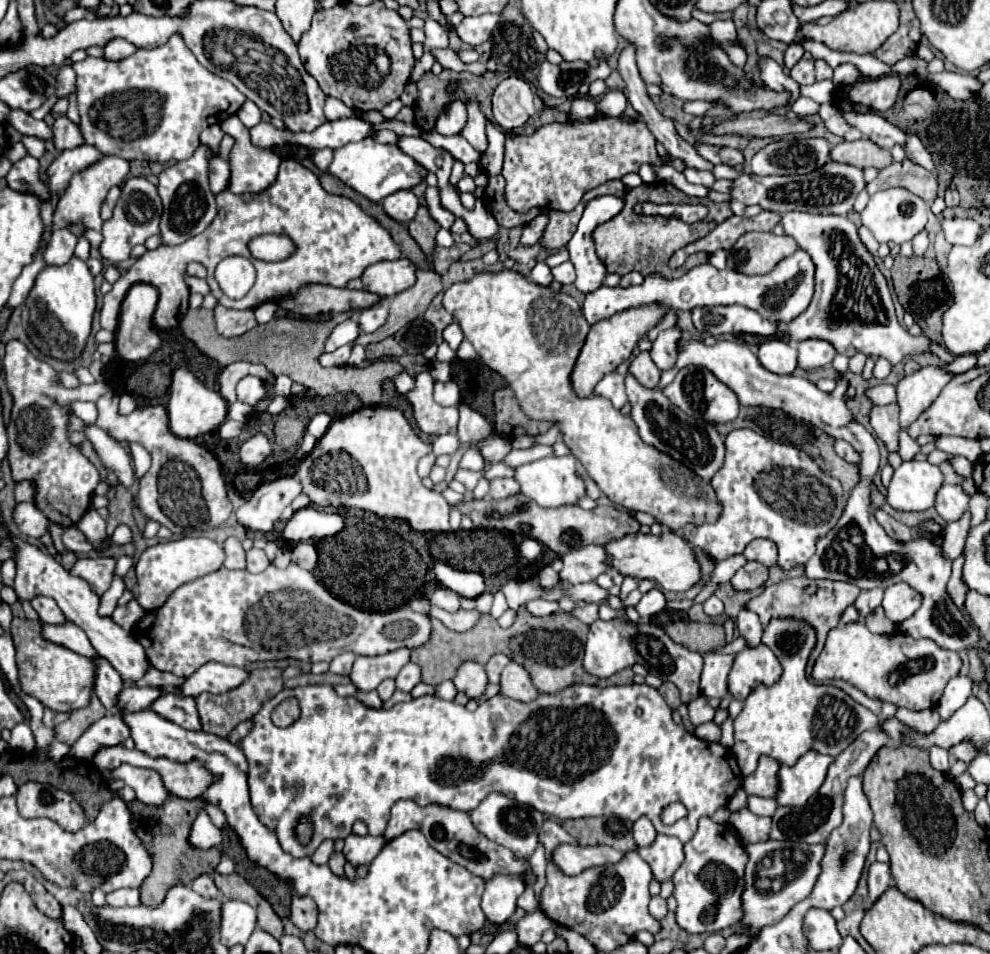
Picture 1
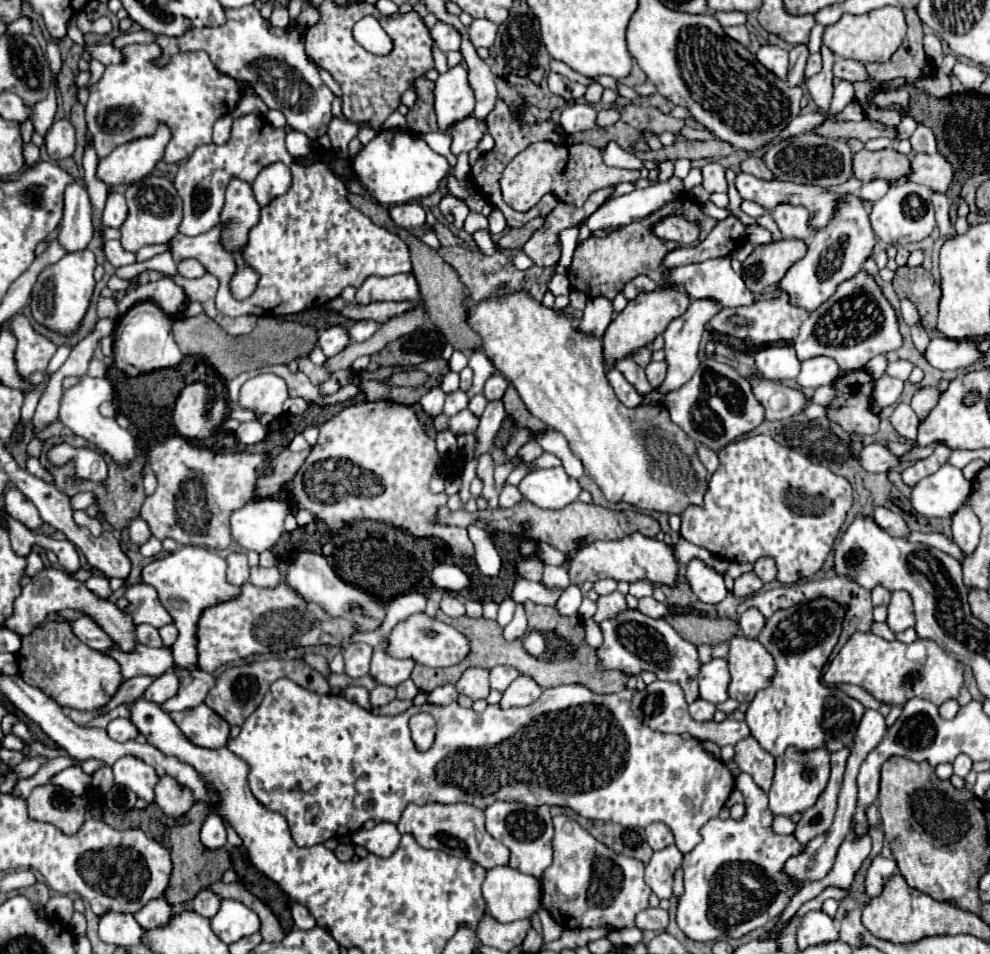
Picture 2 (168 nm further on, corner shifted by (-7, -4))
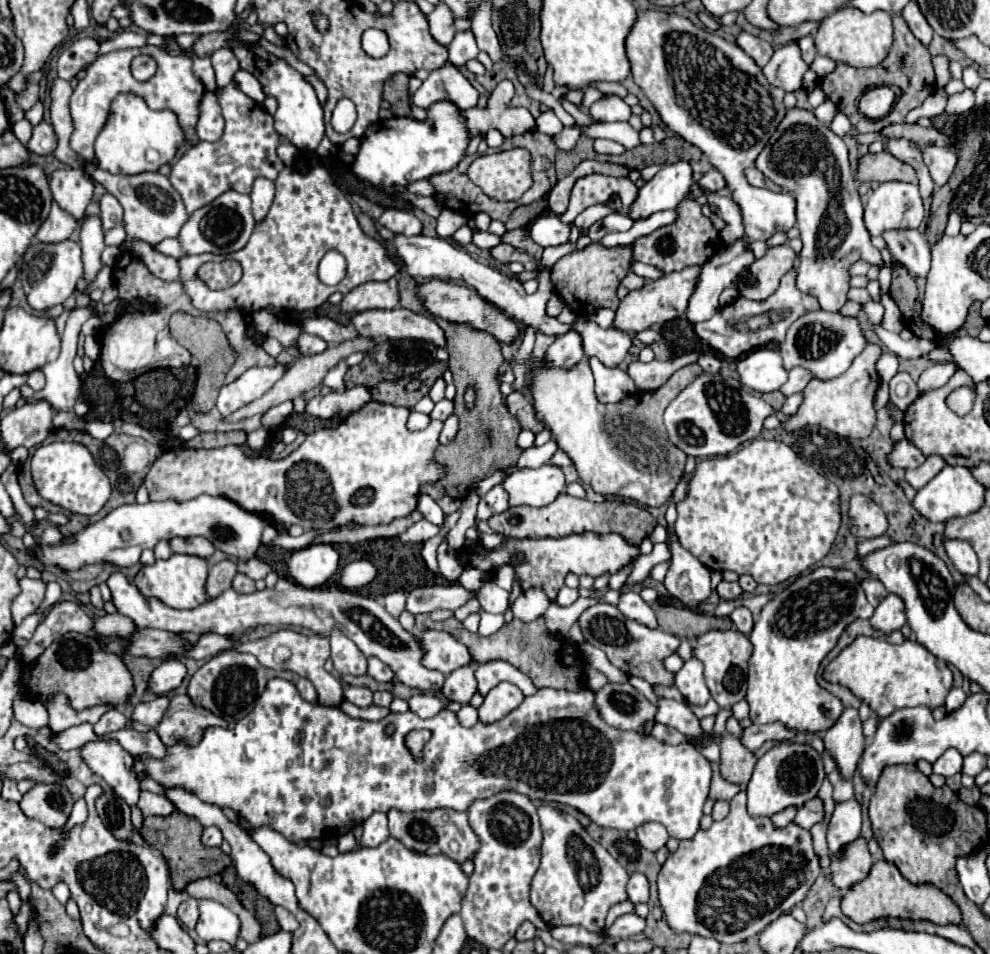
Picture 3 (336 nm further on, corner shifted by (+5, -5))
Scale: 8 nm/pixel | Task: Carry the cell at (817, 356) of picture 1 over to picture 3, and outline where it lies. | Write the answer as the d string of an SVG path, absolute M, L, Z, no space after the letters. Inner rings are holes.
M792 368L792 370L788 372L788 382L780 388L780 392L782 392L784 396L792 396L792 394L796 394L796 392L802 392L804 386L806 386L810 380L812 380L812 374L810 374L808 370L804 370L804 368Z

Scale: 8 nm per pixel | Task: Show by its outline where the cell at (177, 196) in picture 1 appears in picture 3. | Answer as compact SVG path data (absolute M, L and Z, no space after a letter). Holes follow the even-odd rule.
M234 80L222 90L216 90L216 94L226 122L222 138L216 142L198 142L192 146L172 166L170 174L170 182L182 194L188 214L210 204L230 188L242 194L250 194L252 182L256 178L264 176L268 180L276 180L284 168L284 162L276 154L276 148L280 146L280 134L274 130L274 118L260 104L248 98Z

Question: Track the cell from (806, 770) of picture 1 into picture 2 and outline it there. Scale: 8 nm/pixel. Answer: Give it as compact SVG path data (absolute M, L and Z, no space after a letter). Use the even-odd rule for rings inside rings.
M788 747L786 753L776 759L774 783L768 793L772 813L788 817L794 813L804 813L816 803L818 795L826 789L828 777L830 777L830 753L824 747L806 753L798 753L794 747Z

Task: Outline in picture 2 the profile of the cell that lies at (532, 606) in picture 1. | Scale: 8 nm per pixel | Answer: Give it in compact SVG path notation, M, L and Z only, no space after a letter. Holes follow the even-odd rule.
M570 585L562 597L556 601L556 611L560 615L576 615L578 613L578 607L582 603L582 591L576 587L576 585Z

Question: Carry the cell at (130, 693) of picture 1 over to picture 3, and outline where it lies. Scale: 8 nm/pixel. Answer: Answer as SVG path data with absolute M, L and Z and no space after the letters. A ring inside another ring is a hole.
M166 660L152 672L148 682L148 692L158 696L168 694L176 690L184 678L186 678L186 666L180 660Z

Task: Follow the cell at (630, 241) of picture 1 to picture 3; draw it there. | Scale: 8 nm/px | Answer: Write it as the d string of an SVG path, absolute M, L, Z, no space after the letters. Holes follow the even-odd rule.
M594 242L584 250L560 258L554 264L552 268L554 292L566 302L568 308L572 308L580 316L592 316L600 308L616 310L616 288L620 286L620 280L628 274L630 264L632 264L630 246L604 248L602 244Z

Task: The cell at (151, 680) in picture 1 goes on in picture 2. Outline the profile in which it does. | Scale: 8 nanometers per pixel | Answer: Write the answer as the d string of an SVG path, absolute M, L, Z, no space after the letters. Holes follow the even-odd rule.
M138 675L134 679L128 679L120 685L120 689L116 691L116 695L110 699L108 705L102 707L102 711L108 711L108 709L114 709L118 705L124 705L124 703L132 703L136 699L140 699L146 691L146 687L154 681L154 677L148 677L148 675Z

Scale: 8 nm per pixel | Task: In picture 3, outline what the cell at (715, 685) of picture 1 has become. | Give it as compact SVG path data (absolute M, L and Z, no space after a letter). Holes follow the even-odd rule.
M696 658L684 662L684 666L674 674L674 686L688 704L704 706L710 700L710 690L702 674L702 662Z

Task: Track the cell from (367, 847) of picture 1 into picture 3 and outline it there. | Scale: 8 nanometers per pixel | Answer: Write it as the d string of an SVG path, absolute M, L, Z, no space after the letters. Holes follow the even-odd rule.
M374 812L364 824L364 834L362 834L362 846L378 846L382 844L390 834L388 834L388 818L384 812Z

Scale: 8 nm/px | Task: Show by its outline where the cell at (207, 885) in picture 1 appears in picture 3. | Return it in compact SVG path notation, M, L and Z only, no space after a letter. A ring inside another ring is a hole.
M188 898L186 902L182 902L182 904L178 906L178 920L180 920L180 924L186 926L188 930L196 926L198 914L200 914L200 912L198 912L198 900L196 900L196 898Z

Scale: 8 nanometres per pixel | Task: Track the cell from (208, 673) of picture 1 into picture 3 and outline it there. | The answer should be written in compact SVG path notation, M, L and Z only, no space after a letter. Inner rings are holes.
M164 696L148 700L148 702L140 702L132 710L132 720L140 722L140 724L148 724L148 726L158 726L160 718L168 710L168 702L170 700L164 698Z

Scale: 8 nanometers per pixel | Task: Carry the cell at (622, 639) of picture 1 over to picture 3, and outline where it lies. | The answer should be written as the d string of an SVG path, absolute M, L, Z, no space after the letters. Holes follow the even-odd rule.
M598 602L590 608L586 608L580 614L578 624L580 624L580 630L584 634L584 640L590 642L592 646L604 650L608 660L614 666L618 666L620 670L624 670L628 676L640 676L640 678L648 680L650 684L672 686L674 674L670 674L662 668L662 660L666 656L674 654L678 644L680 644L680 640L674 634L668 634L668 632L658 630L658 628L650 630L644 624L622 616L622 612L608 602Z

